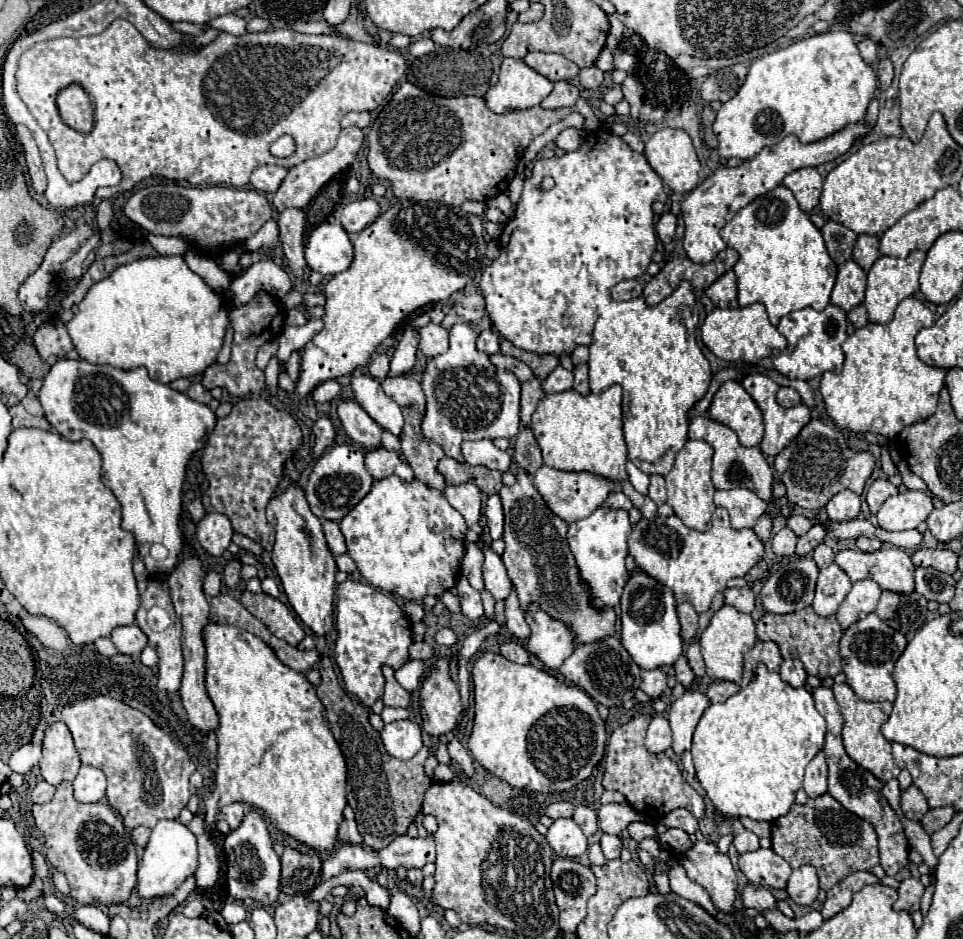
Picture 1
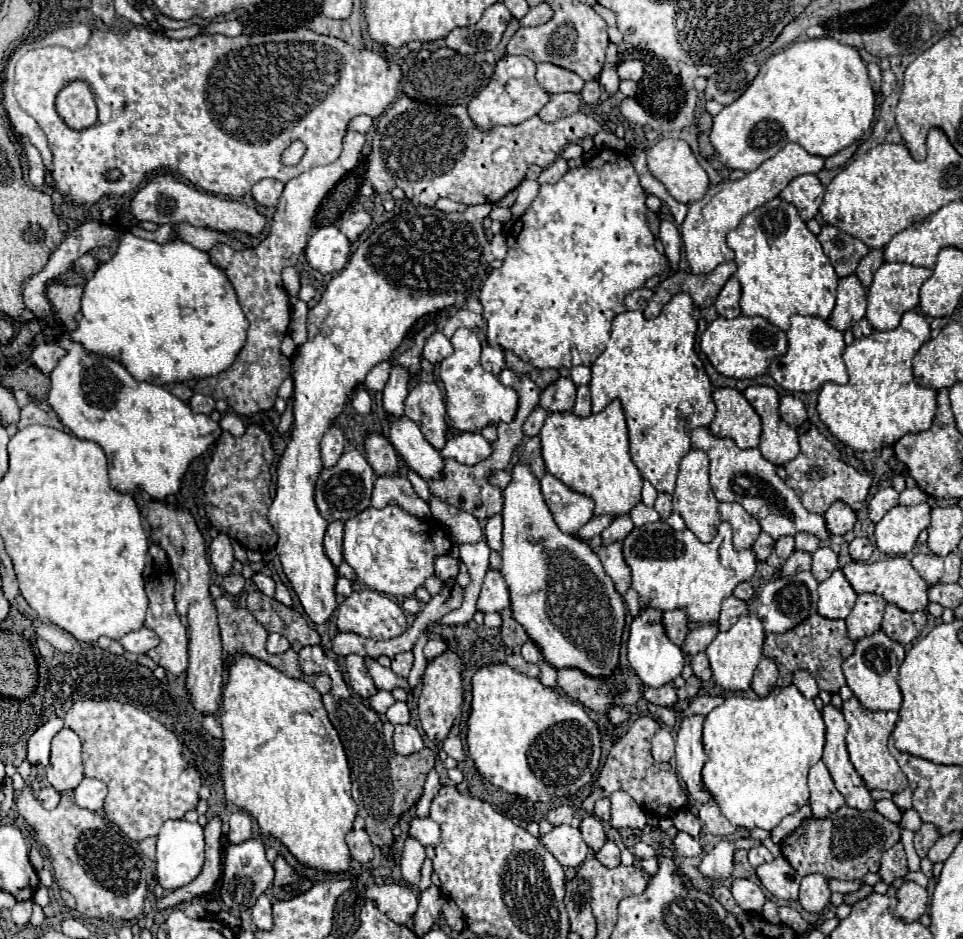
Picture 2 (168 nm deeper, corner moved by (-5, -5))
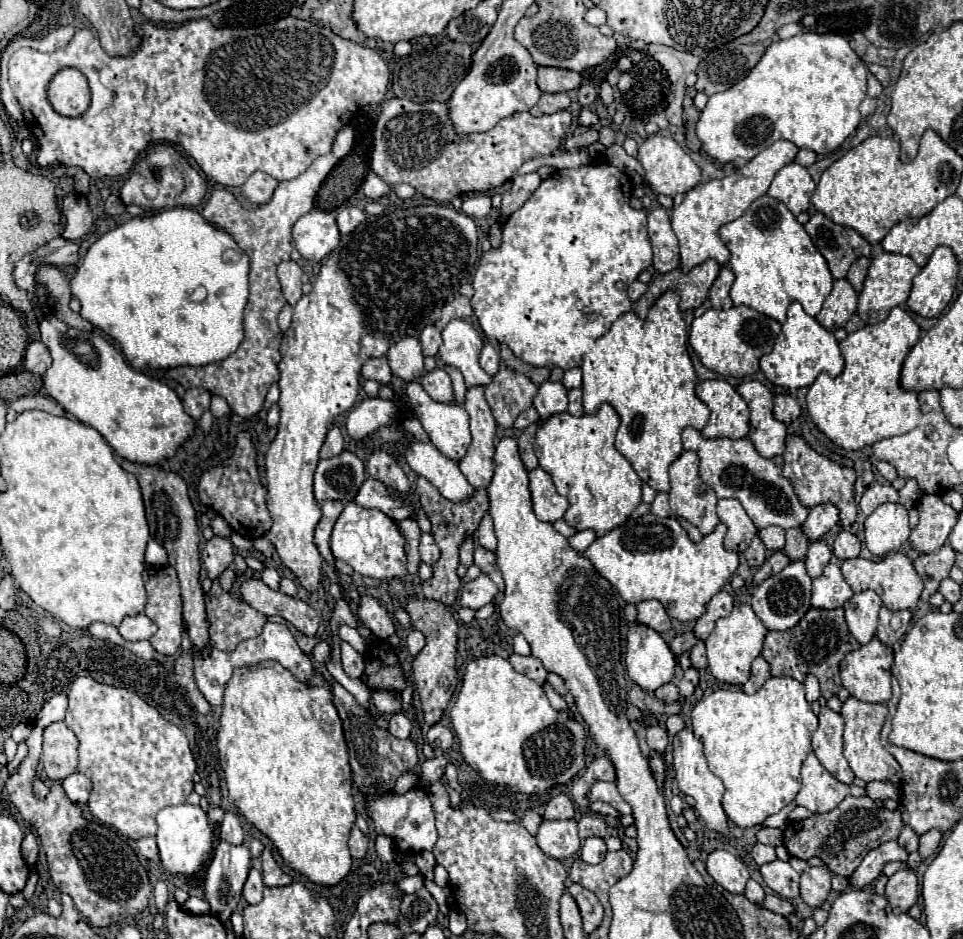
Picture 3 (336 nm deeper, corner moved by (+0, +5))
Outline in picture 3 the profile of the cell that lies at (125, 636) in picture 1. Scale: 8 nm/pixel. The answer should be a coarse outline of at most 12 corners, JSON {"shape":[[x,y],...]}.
{"shape":[[127,616],[119,626],[125,640],[147,640],[157,626],[145,616]]}

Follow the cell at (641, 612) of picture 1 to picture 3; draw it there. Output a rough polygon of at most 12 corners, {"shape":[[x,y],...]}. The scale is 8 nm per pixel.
{"shape":[[635,624],[625,666],[645,692],[671,682],[675,656],[655,630]]}

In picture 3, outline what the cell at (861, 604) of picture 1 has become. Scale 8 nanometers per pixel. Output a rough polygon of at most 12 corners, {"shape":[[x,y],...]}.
{"shape":[[853,594],[843,608],[849,632],[867,644],[877,630],[881,598]]}

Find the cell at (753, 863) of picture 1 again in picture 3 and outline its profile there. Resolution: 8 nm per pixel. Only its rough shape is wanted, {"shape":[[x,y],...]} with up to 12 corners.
{"shape":[[789,862],[761,866],[767,886],[781,898],[799,896],[799,874]]}

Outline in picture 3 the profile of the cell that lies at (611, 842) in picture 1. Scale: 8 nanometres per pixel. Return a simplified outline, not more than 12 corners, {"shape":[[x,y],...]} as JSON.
{"shape":[[587,838],[581,858],[599,864],[607,854],[603,838]]}

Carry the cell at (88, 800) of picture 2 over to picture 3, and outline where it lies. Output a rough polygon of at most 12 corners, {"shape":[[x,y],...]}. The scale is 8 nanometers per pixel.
{"shape":[[79,772],[67,776],[63,790],[75,804],[85,804],[91,780]]}

